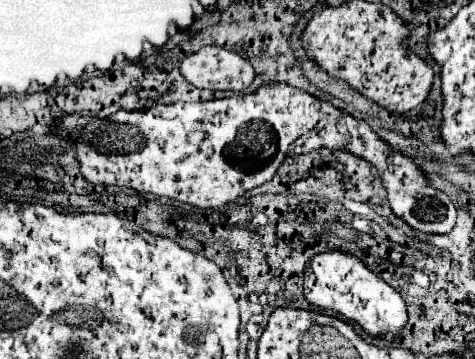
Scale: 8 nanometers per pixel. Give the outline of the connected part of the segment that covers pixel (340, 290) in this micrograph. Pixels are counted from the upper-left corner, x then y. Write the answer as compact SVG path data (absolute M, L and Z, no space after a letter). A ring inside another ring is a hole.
M326 251L312 259L304 271L304 299L320 309L334 311L344 319L358 323L368 335L386 335L398 337L404 329L408 315L404 299L394 291L384 279L372 273L358 257L346 255L342 251Z

